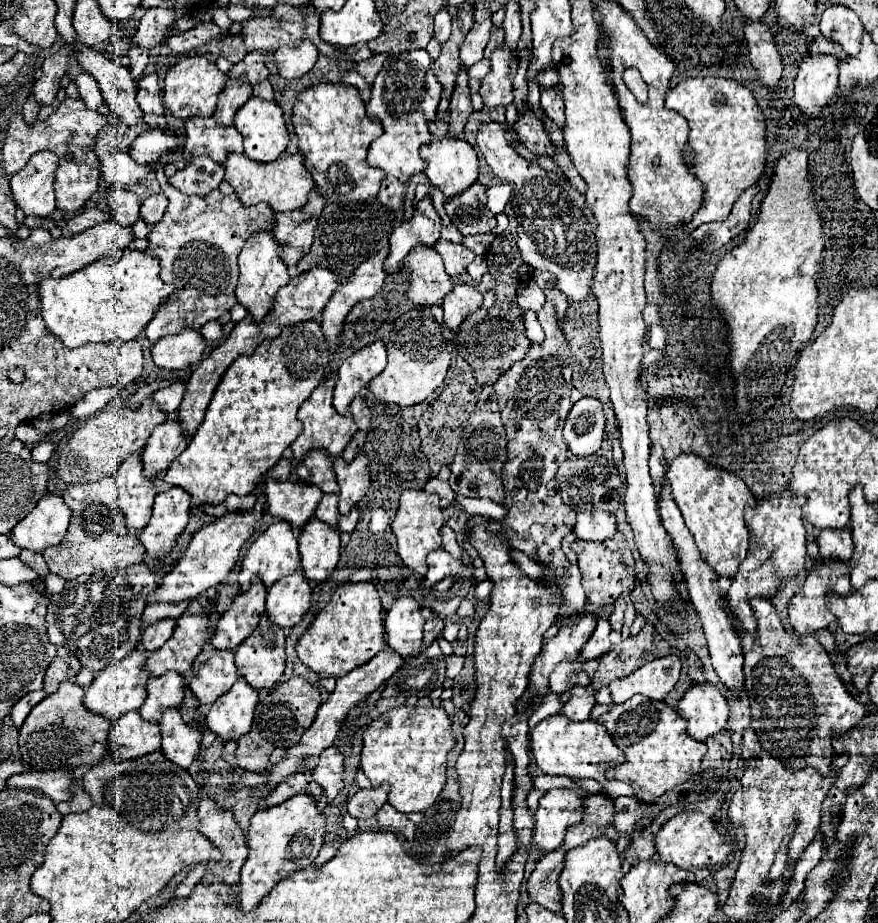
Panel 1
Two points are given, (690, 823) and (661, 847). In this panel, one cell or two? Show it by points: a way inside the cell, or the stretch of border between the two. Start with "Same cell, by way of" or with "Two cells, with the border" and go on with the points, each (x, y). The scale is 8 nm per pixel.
Same cell, by way of (667, 849)

